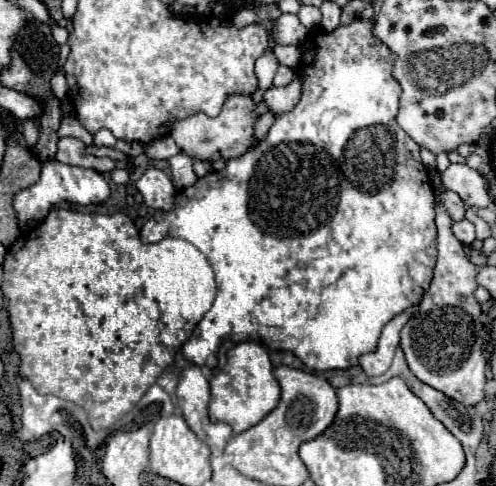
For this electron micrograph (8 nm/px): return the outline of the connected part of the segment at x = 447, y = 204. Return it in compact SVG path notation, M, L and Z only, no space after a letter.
M443 189L441 191L441 205L447 209L447 213L449 213L449 217L453 217L453 221L465 219L465 203L455 191Z

